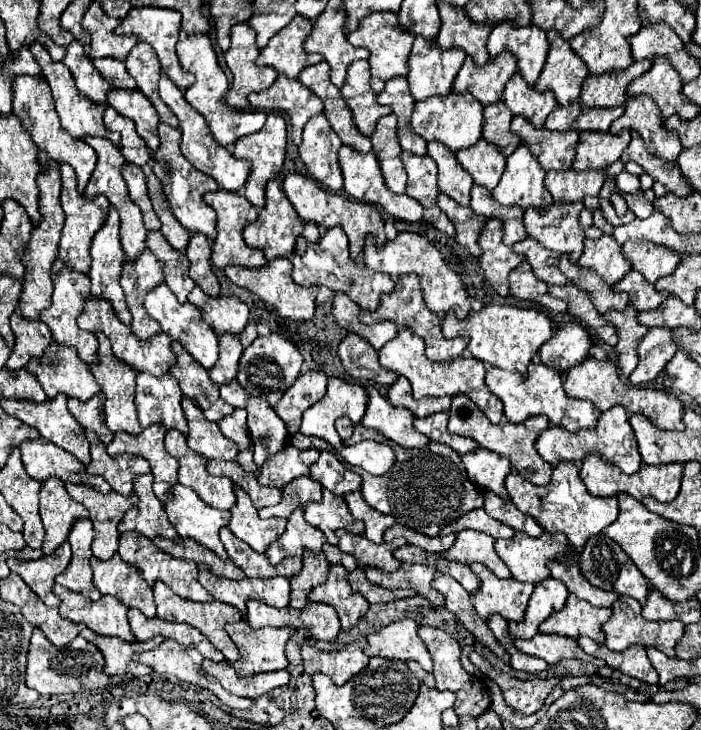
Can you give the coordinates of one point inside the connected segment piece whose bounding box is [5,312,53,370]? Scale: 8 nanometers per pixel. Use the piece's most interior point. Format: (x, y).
(31, 338)

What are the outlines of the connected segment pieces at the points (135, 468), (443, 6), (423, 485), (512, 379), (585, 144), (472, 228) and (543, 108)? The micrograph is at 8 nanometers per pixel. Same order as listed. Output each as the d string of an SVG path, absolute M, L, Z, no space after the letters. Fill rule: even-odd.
M85 430L85 436L91 442L91 462L85 466L87 472L103 476L115 492L129 496L133 492L133 478L137 474L151 472L145 458L137 458L133 454L109 456L105 444L99 438L93 438L91 430Z
M439 2L439 16L441 16L441 30L437 34L437 44L445 48L459 46L463 48L477 64L485 64L489 60L487 52L487 38L495 24L491 22L473 22L465 8L455 8L447 2Z
M429 442L421 450L411 450L401 446L391 446L391 448L397 454L397 462L383 476L373 476L357 466L351 466L351 470L363 478L361 482L363 498L367 500L369 506L379 510L381 514L389 516L395 514L399 524L409 526L425 536L439 536L439 530L443 526L451 524L455 518L463 516L465 512L483 506L483 490L467 478L461 454L455 452L453 448L439 442ZM425 460L431 460L429 464L431 468L423 464ZM433 466L437 466L437 470Z
M541 362L531 364L527 376L523 376L519 372L507 372L507 370L501 370L501 368L491 368L491 370L487 370L485 384L503 402L505 416L507 416L509 422L523 422L529 416L545 414L551 424L561 426L561 428L565 428L569 432L595 428L597 414L595 414L593 402L569 398L565 394L563 386L561 386L561 372L551 368L551 366L545 366Z
M585 130L579 136L577 156L575 156L573 168L575 170L607 168L609 164L613 164L615 160L621 158L621 154L627 148L629 140L631 140L629 130L623 130L621 134Z
M439 194L437 202L439 202L439 208L445 210L447 216L451 216L451 222L453 222L455 228L457 228L455 240L457 240L459 244L469 246L469 250L471 250L473 256L479 256L479 254L481 254L479 234L481 234L481 228L485 226L485 222L487 222L489 218L477 216L471 208L459 206L459 204L457 204L453 198L449 198L447 194Z
M515 72L507 82L503 100L513 114L527 116L533 126L543 126L545 118L557 106L555 96L551 92L539 92L535 86L527 84L519 72Z

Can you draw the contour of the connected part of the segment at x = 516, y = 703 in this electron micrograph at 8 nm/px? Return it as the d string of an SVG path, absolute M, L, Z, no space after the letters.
M471 652L469 658L471 658L471 662L473 662L485 676L493 678L493 680L499 684L505 702L507 702L511 708L515 708L517 712L521 712L521 714L533 714L533 712L537 712L537 710L543 706L547 694L549 694L549 692L557 686L557 682L561 680L561 678L519 680L519 678L513 678L513 676L509 676L509 674L505 674L505 672L495 672L495 670L491 668L489 660L483 658L483 656L477 654L477 652Z

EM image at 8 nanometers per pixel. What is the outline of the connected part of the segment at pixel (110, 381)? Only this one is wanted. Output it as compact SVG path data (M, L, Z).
M95 332L97 340L99 340L99 352L97 352L97 358L99 362L91 368L97 384L101 386L107 402L105 402L105 418L107 418L107 426L111 432L129 432L129 434L139 434L141 432L141 424L139 424L139 418L137 418L137 408L135 408L135 376L137 372L123 360L115 358L113 350L111 350L111 344L107 342L107 336L101 334L101 332Z

